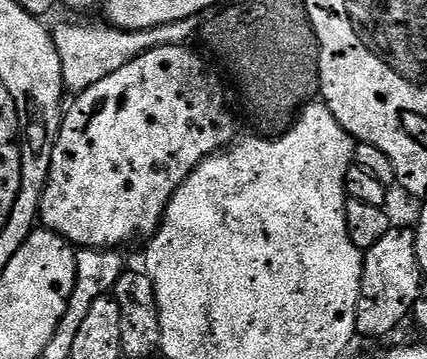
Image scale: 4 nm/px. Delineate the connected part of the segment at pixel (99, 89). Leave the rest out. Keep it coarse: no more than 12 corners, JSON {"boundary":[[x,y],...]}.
{"boundary":[[186,45],[69,102],[40,221],[118,249],[235,140]]}

